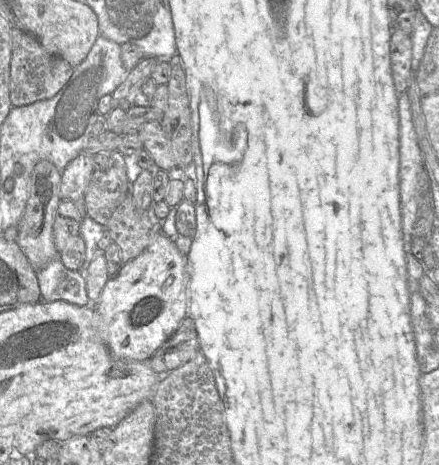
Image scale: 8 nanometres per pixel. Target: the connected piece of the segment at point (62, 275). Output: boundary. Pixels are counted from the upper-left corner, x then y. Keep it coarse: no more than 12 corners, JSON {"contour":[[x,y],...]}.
{"contour":[[59,257],[36,271],[41,301],[86,306],[85,279]]}

